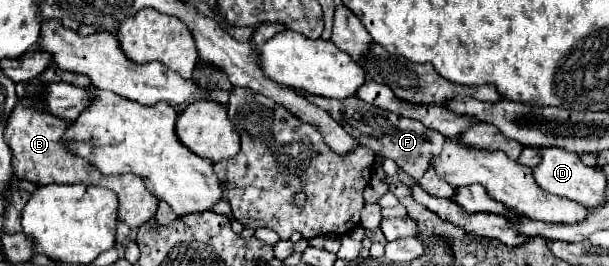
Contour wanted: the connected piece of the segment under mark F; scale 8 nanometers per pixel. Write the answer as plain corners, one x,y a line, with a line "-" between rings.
305,96
305,98
313,100
313,104
325,108
333,116
333,120
337,120
345,128
345,132
355,136
355,140
361,140
361,144
371,148
377,156
395,160
397,166
407,176
411,176
415,182
429,168
429,156
433,156
433,152
441,152
441,140
445,140
445,136
439,134
437,130
423,126
419,120
401,118
393,112
371,106
363,100
359,100
357,96
353,96
351,100
317,100
317,96

